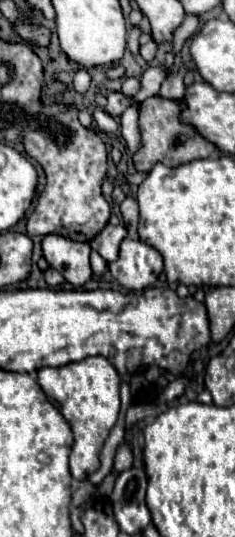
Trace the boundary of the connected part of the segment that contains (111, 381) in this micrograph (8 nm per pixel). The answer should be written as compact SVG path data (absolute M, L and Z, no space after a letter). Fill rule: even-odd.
M98 355L86 357L78 363L68 363L64 367L44 367L38 371L38 383L50 403L66 417L72 431L76 423L76 437L70 453L70 471L74 479L82 481L100 467L100 451L118 419L120 377L108 359Z

